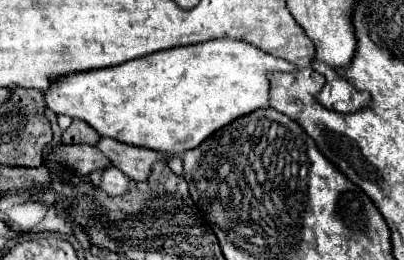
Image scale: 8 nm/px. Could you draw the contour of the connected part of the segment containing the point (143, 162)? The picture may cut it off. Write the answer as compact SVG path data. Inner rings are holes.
M103 137L97 143L97 149L101 149L111 163L123 171L131 181L145 181L157 161L169 161L167 155L159 151L151 151L145 147L135 147L135 145L123 145L115 139Z

